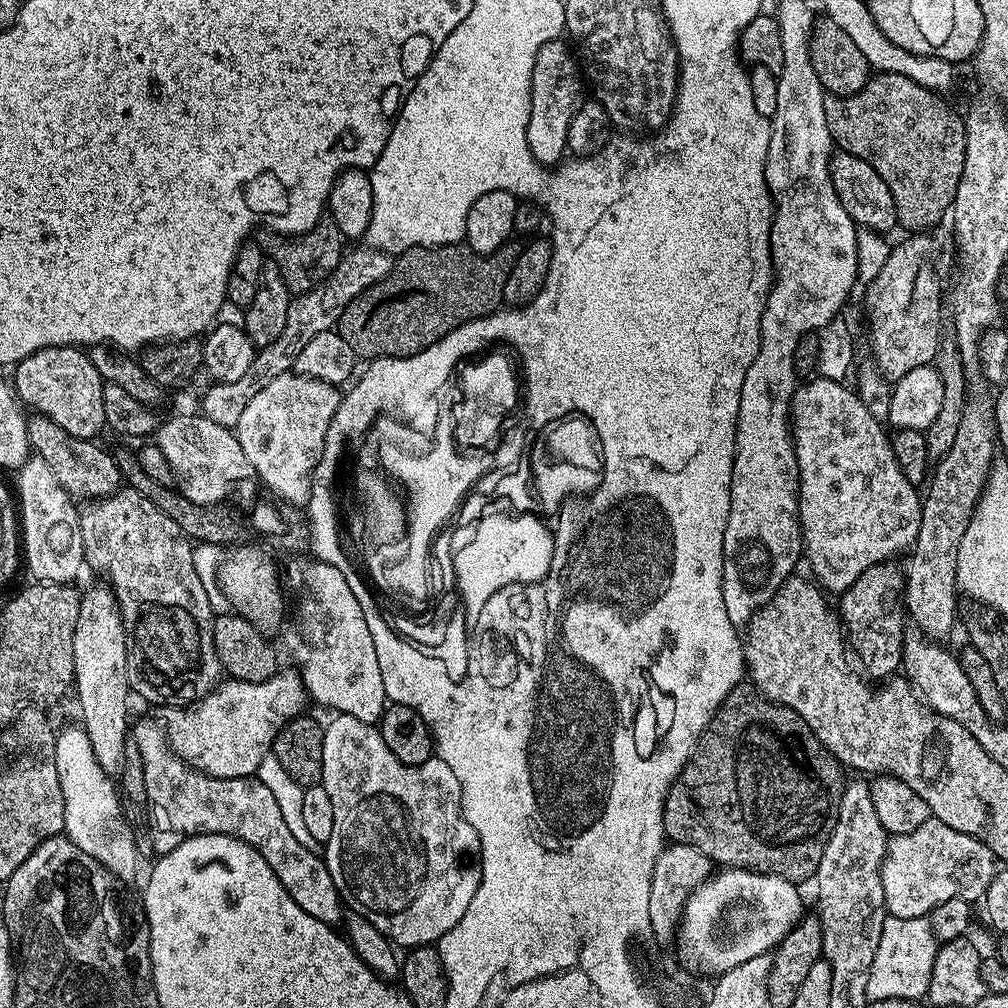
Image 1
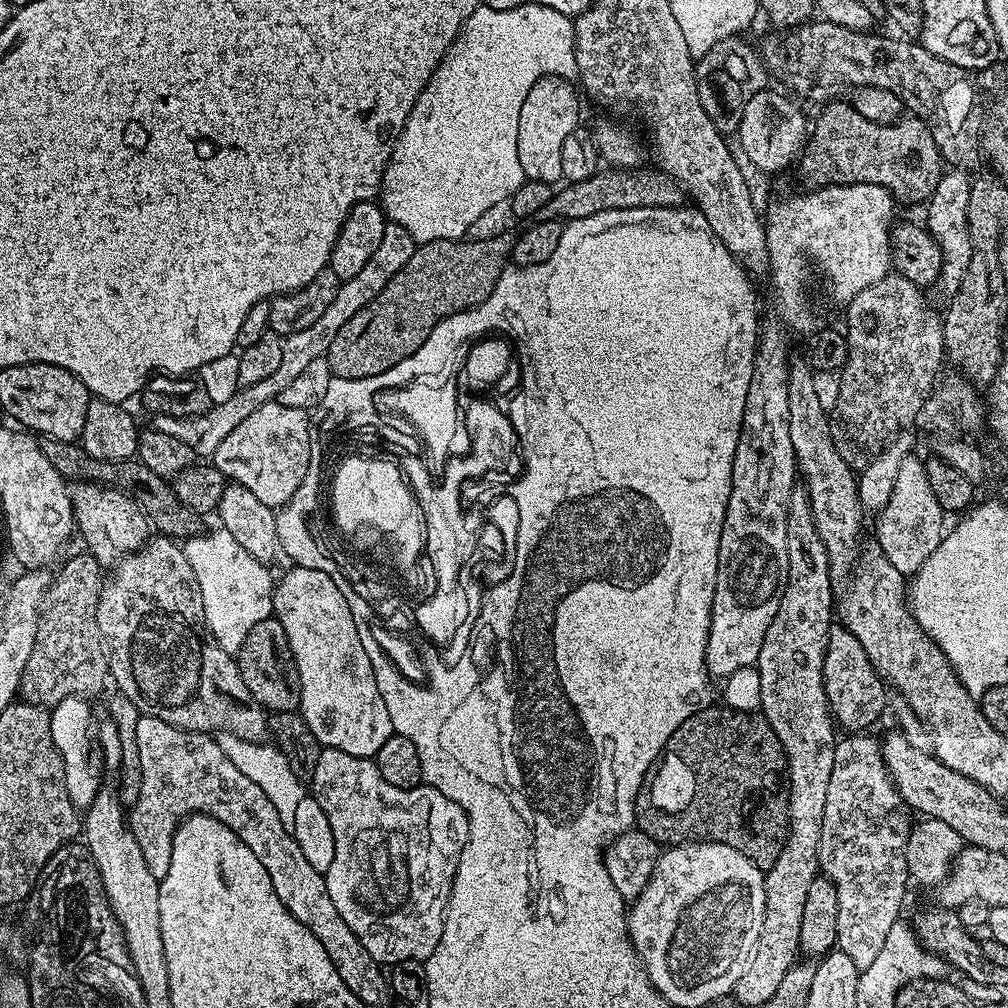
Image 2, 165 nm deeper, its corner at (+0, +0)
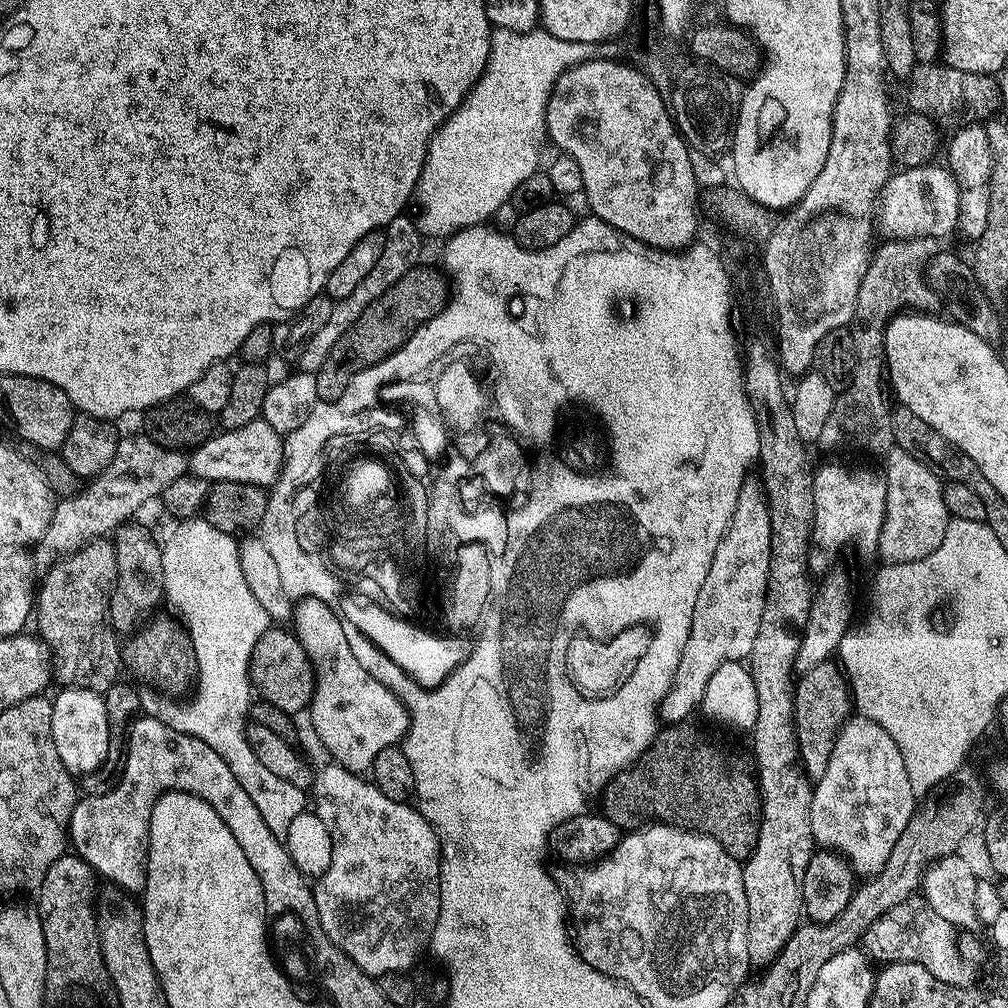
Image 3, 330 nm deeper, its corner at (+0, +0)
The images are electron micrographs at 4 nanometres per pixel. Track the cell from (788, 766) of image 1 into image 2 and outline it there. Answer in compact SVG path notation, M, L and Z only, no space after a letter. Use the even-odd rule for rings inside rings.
M705 706L701 708L700 711L696 712L693 716L686 718L686 722L682 722L682 726L678 726L678 730L674 730L674 734L670 734L670 738L666 742L664 751L660 754L659 761L655 765L654 771L642 782L642 786L636 795L635 827L639 829L639 831L645 832L650 838L654 838L656 843L661 846L709 840L715 844L734 846L734 850L746 854L746 858L750 858L750 862L763 865L765 863L764 856L769 855L768 857L771 857L774 852L771 838L764 836L764 819L768 816L768 812L764 808L770 807L771 804L780 804L780 806L787 805L788 760L784 757L784 751L778 742L778 738L774 734L774 730L768 725L768 721L764 719L763 715L757 714L755 711L739 712L738 709L727 706L720 706L720 708L712 707L713 706Z

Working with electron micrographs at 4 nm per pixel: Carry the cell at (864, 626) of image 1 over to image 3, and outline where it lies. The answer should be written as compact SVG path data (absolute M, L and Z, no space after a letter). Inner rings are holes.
M839 663L814 666L814 670L806 670L795 681L792 709L796 720L796 751L798 763L809 781L820 780L826 774L826 762L830 762L836 734L853 708L852 693Z

